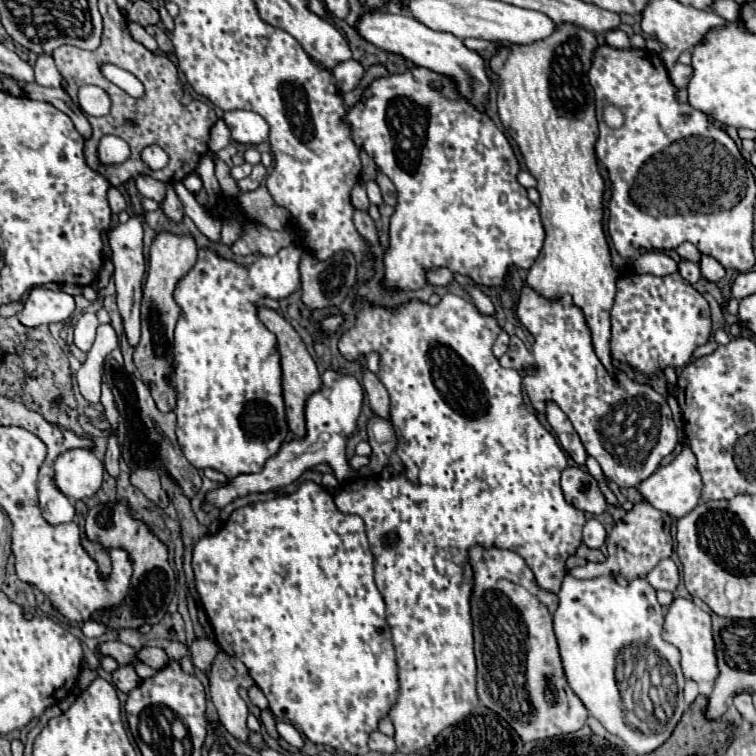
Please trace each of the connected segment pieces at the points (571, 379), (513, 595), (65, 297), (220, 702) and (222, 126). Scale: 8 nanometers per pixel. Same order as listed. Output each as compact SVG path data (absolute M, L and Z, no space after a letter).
M525 285L520 291L516 315L534 337L534 349L526 351L524 345L514 345L516 337L512 337L500 365L518 371L526 367L538 369L532 377L524 377L524 389L534 409L544 413L544 401L554 401L572 421L588 455L600 463L602 473L618 487L636 487L648 479L658 469L662 457L670 455L678 443L666 399L652 387L634 383L622 371L618 371L618 383L608 377L592 351L584 315L572 305L570 295L560 301L548 301Z
M474 545L468 549L468 563L474 569L470 615L472 615L472 625L474 625L474 653L476 653L476 663L478 663L480 701L488 709L498 713L502 719L506 719L512 725L512 729L522 737L522 741L548 739L548 737L566 735L566 733L574 733L582 729L586 725L588 711L566 681L562 661L558 655L556 637L552 631L552 615L548 613L548 611L552 613L556 611L558 595L552 591L540 589L532 569L514 551L498 549L498 547L486 549L486 547Z
M34 287L28 293L24 303L24 311L20 315L20 323L26 327L40 327L50 323L68 321L74 313L74 297L56 289Z
M227 653L216 655L213 661L210 675L210 697L212 703L218 709L220 723L240 741L248 741L248 727L246 727L246 717L248 717L248 707L246 701L238 693L238 685L234 683L231 676L238 674L234 665L230 663L232 657Z
M218 119L214 123L214 127L210 129L210 139L208 139L208 147L216 153L224 147L230 145L230 129L226 127L226 123L222 119Z

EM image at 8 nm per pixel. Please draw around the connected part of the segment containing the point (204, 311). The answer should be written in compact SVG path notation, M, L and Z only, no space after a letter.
M290 245L272 257L260 255L246 267L220 257L214 249L200 249L196 265L176 283L174 299L182 315L174 331L174 373L168 375L168 381L176 391L178 445L196 469L210 467L228 479L234 479L238 473L258 473L288 437L276 335L258 319L258 307L264 297L284 299L300 287L300 255L300 247Z

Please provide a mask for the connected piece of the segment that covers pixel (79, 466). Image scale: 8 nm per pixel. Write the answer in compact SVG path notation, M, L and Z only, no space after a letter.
M72 449L56 457L52 481L68 499L92 497L102 485L104 465L90 449Z

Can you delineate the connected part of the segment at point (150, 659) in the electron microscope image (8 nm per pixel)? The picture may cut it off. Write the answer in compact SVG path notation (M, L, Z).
M144 647L144 649L140 649L138 651L138 657L146 663L146 665L150 665L150 667L154 667L154 669L160 669L160 667L164 667L166 663L168 663L168 655L164 653L164 649L156 649L156 647Z

